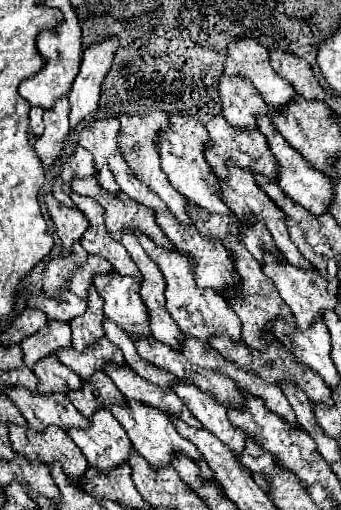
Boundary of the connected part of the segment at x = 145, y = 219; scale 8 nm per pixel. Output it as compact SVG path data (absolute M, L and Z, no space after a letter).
M74 177L72 189L80 195L94 197L104 207L104 223L116 241L120 241L122 237L122 229L128 227L130 231L140 229L142 233L152 237L156 243L172 249L172 243L160 231L150 207L144 207L142 203L128 199L128 195L124 195L122 191L116 195L108 195L94 177L84 177L84 179Z

